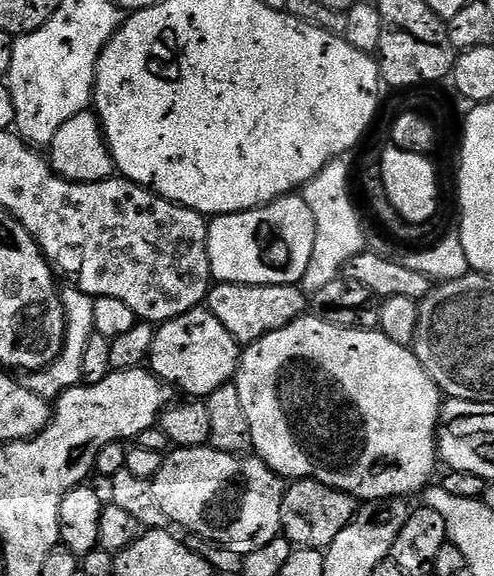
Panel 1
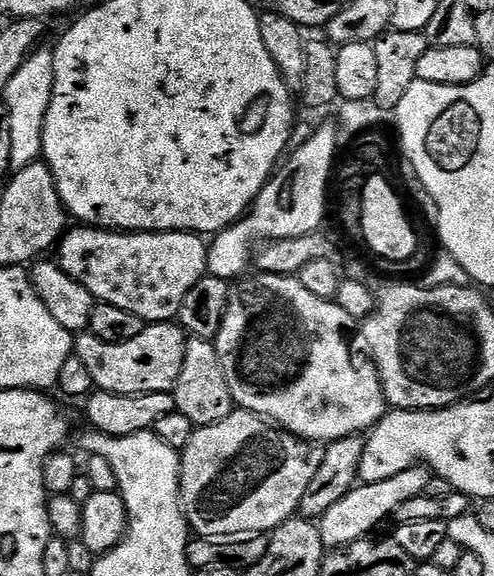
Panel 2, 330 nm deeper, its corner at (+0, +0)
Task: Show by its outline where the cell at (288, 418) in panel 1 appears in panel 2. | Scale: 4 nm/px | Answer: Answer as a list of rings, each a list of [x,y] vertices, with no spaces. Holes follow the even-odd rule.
[[[248,274],[237,279],[231,285],[228,293],[224,317],[214,341],[218,350],[218,358],[222,362],[222,370],[226,370],[226,382],[230,386],[233,401],[243,411],[262,416],[273,425],[279,426],[284,431],[291,432],[293,436],[298,436],[301,440],[309,442],[341,440],[347,436],[358,436],[367,433],[375,428],[386,411],[384,391],[380,385],[380,379],[375,367],[368,366],[368,369],[363,372],[362,369],[356,368],[355,362],[352,361],[352,348],[348,345],[348,327],[353,326],[353,324],[353,318],[350,314],[346,314],[346,311],[342,310],[342,306],[337,304],[335,300],[323,300],[315,296],[315,294],[310,294],[310,290],[306,290],[306,286],[302,286],[297,277],[275,276],[274,274]]]

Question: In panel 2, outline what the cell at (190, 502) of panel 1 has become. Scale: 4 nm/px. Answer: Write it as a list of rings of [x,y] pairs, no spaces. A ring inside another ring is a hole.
[[[234,410],[226,418],[222,418],[222,422],[197,428],[184,451],[180,453],[180,502],[184,506],[184,516],[188,519],[189,529],[200,538],[239,538],[245,534],[271,533],[273,528],[297,515],[302,494],[306,494],[306,486],[310,486],[314,474],[318,474],[318,466],[322,466],[323,457],[324,448],[319,443],[301,440],[300,437],[293,436],[291,432],[286,432],[279,426],[273,426],[264,417],[256,416],[252,412]]]

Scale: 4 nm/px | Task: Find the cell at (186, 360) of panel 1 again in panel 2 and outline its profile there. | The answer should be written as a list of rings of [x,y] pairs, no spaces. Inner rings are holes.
[[[165,322],[163,324],[148,324],[138,334],[138,338],[133,338],[130,342],[121,344],[107,344],[98,338],[94,338],[92,333],[81,332],[74,340],[74,354],[82,358],[82,363],[86,370],[90,370],[90,378],[93,385],[99,391],[113,392],[123,396],[137,396],[138,394],[154,394],[155,392],[171,392],[178,382],[178,374],[182,374],[182,358],[186,356],[186,346],[189,337],[183,328],[176,322]]]

